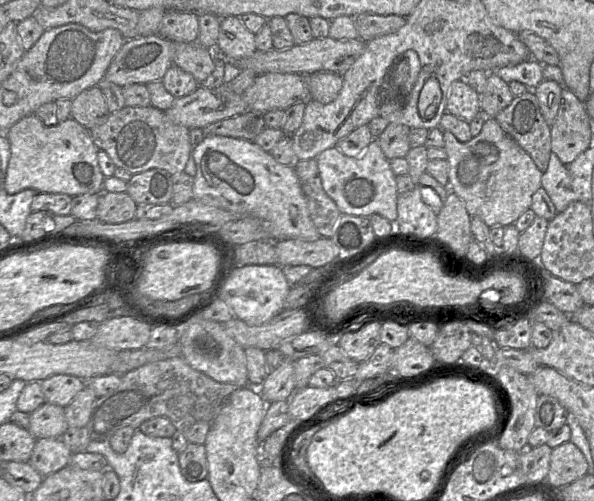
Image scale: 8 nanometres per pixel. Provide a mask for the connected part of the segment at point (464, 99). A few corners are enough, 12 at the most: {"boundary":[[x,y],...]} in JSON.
{"boundary":[[464,80],[448,90],[446,112],[470,123],[480,95]]}

